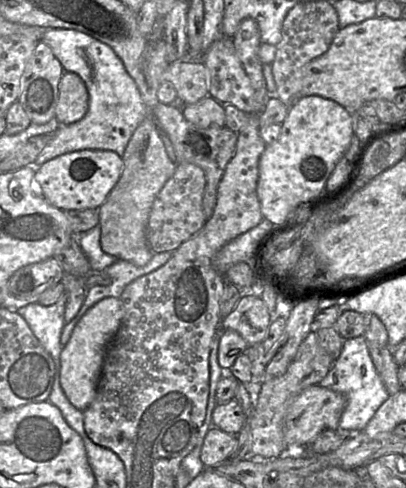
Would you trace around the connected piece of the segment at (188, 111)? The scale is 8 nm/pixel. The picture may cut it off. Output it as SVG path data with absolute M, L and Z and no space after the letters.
M209 94L196 103L184 105L182 112L189 122L200 128L226 126L224 106Z

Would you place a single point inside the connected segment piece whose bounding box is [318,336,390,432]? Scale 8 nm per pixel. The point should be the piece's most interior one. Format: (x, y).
(353, 374)

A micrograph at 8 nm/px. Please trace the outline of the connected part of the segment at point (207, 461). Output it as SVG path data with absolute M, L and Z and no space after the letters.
M212 426L207 432L200 453L200 459L206 468L230 459L237 447L237 435L231 435Z

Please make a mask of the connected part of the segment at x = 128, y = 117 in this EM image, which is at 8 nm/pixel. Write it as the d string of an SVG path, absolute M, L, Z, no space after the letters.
M48 28L42 42L50 46L65 72L73 72L83 80L89 94L89 109L81 120L58 126L35 164L41 166L65 153L85 149L109 150L122 157L135 130L143 120L152 116L122 60L107 44L73 29Z

